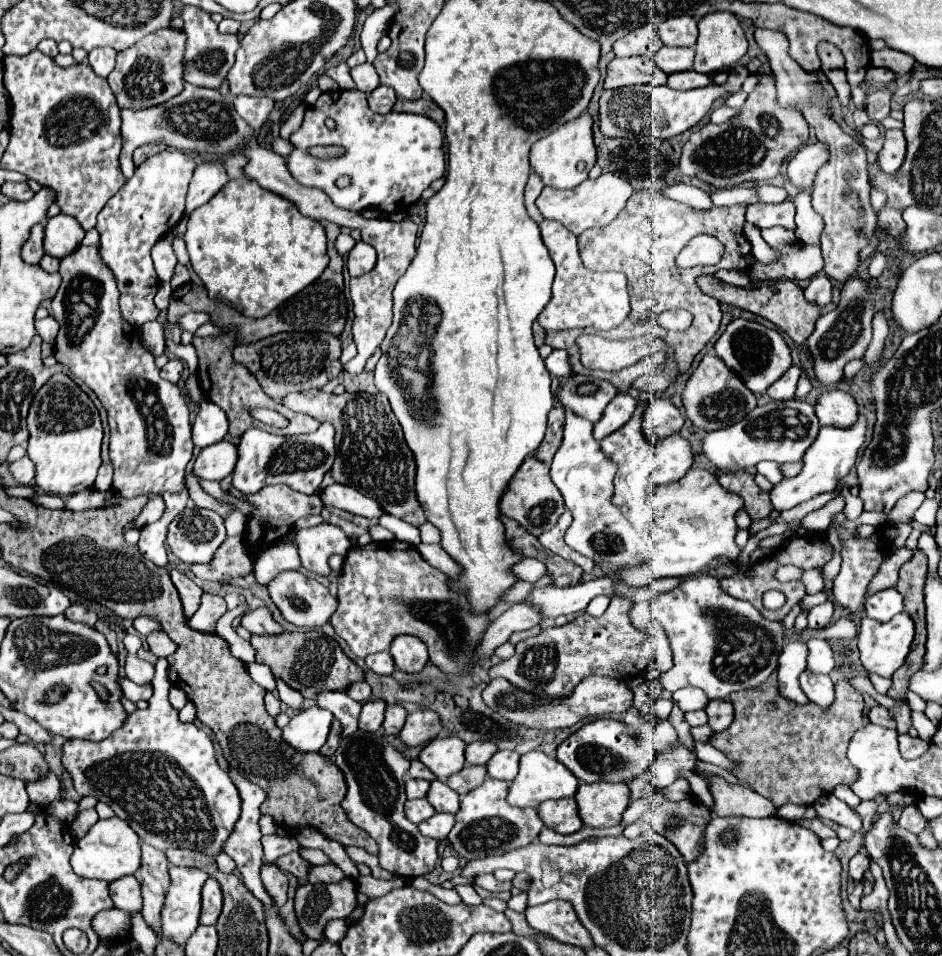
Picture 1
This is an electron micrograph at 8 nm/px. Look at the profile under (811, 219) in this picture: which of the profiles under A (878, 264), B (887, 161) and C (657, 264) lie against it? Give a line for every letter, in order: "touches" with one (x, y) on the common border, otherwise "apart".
A: apart
B: apart
C: touches (809, 243)

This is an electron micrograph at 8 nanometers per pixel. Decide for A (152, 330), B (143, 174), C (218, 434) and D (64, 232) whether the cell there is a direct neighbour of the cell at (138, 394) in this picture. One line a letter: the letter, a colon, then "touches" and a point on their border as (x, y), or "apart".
A: touches (143, 343)
B: touches (117, 288)
C: touches (191, 436)
D: touches (71, 253)

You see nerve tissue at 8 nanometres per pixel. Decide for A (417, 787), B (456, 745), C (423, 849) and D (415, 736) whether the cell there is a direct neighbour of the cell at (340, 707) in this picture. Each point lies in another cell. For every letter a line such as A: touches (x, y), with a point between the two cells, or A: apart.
A: apart
B: apart
C: touches (350, 734)
D: apart

